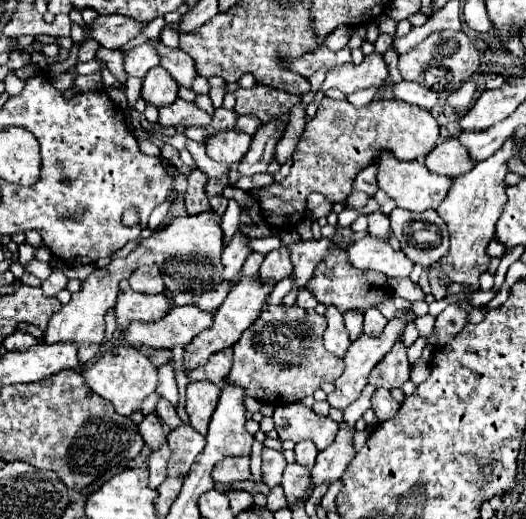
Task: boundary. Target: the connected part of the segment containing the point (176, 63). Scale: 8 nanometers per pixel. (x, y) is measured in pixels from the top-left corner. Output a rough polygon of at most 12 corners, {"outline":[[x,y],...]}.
{"outline":[[157,44],[161,66],[179,86],[191,88],[195,62],[179,48]]}

